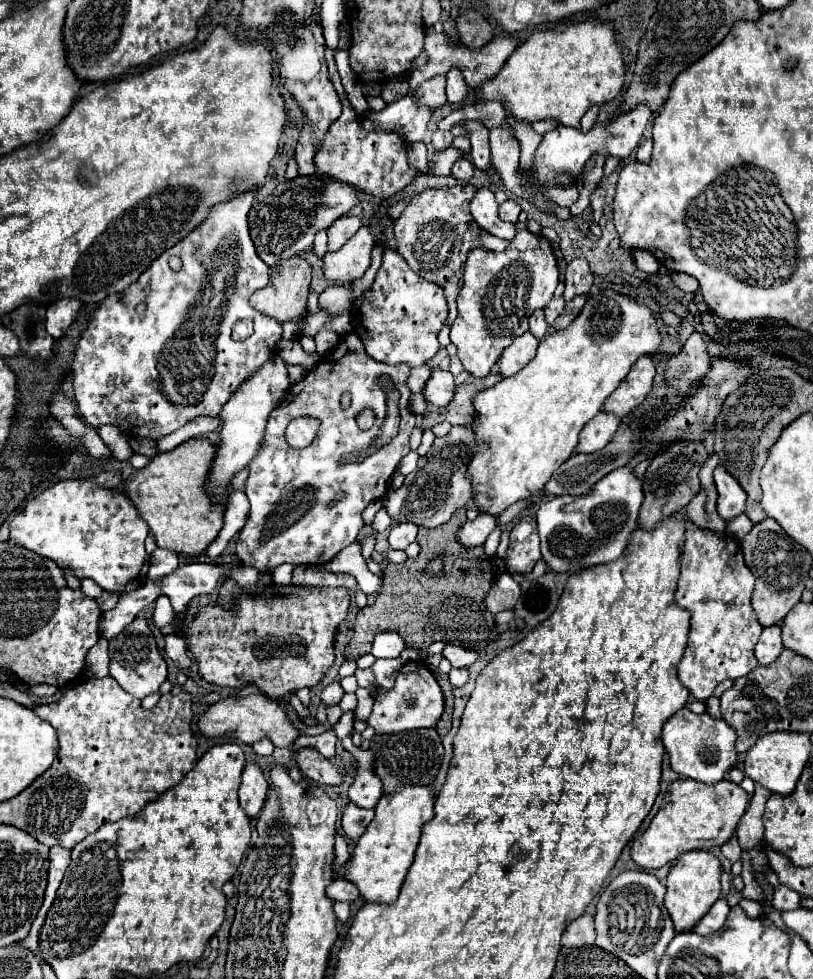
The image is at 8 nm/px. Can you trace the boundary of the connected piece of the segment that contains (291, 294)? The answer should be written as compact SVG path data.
M291 257L271 269L269 285L251 297L257 311L285 323L307 311L311 265L303 257Z

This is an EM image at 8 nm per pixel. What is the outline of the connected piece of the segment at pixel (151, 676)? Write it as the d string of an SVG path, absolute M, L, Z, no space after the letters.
M135 617L135 621L131 621L117 637L109 641L109 675L137 699L145 699L147 695L157 693L167 679L167 663L161 657L155 637L143 617Z

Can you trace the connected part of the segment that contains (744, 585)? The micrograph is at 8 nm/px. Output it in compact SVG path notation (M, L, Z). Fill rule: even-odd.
M691 521L687 523L685 535L687 541L675 599L677 605L691 611L691 631L685 655L679 663L679 679L695 699L707 701L717 683L743 677L757 667L753 647L763 627L757 623L757 617L753 617L751 593L755 577L741 557L739 543L733 541L733 537L697 529Z

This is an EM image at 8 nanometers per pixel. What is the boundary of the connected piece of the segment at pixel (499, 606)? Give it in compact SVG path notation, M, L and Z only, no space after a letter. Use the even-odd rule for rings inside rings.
M501 573L499 577L495 577L491 589L485 595L485 607L493 615L499 611L505 611L505 609L513 609L519 595L521 595L521 589L519 589L517 581L509 573Z

